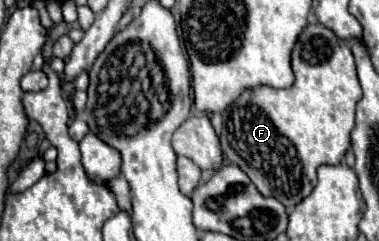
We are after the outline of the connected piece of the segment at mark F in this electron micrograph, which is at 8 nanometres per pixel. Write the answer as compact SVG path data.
M319 22L305 26L305 30L299 34L299 40L291 52L291 66L295 74L293 86L281 90L261 86L241 92L241 96L229 108L225 108L225 112L221 112L223 130L219 136L227 158L251 178L257 190L265 196L277 198L289 210L313 190L317 182L317 166L339 164L343 160L351 146L349 134L355 122L355 104L361 98L361 86L355 74L355 62L349 44Z

